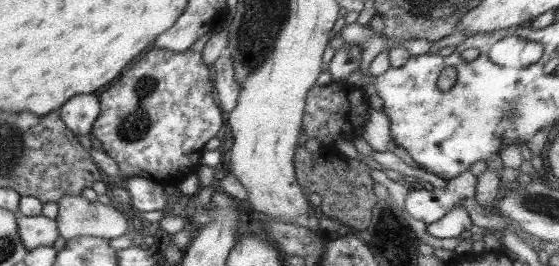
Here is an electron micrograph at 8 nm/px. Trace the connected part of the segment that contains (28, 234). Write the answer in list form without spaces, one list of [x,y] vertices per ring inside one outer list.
[[[17,215],[19,233],[24,246],[34,250],[38,246],[53,246],[59,236],[57,222],[44,215],[24,216]]]

